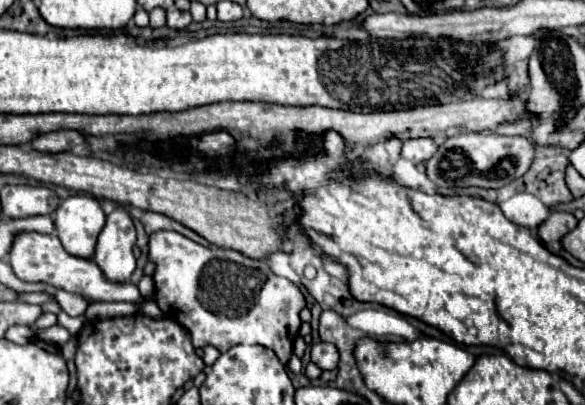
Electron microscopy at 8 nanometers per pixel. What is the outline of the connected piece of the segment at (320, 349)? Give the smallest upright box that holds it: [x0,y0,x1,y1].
[312,342,338,370]

